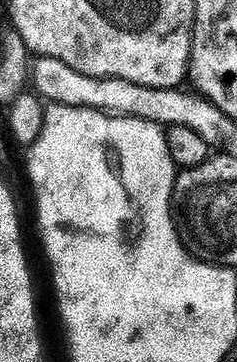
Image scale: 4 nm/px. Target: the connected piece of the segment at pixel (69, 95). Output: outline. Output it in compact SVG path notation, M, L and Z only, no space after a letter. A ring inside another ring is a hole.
M42 56L34 59L30 67L30 81L35 82L34 93L40 99L56 106L72 106L73 108L85 108L86 110L97 110L108 116L120 114L123 120L138 120L143 124L160 122L164 128L184 126L199 134L204 140L210 140L215 134L215 112L218 108L206 98L196 96L194 93L182 94L179 90L167 90L157 86L142 86L133 84L126 77L122 78L94 78L85 76L69 64L61 64L61 60L44 58Z

